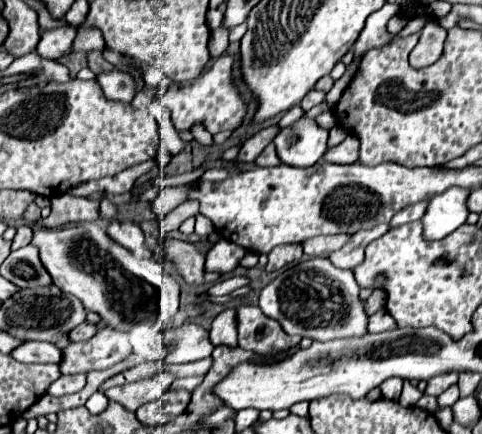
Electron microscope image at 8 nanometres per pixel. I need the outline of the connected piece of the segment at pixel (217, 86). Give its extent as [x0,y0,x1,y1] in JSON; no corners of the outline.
[157,55,245,135]

